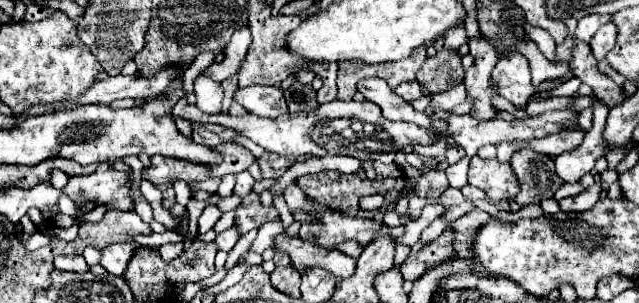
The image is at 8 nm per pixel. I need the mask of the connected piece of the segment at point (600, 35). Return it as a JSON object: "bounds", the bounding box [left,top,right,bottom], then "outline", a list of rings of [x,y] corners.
{"bounds":[590,22,618,60],"outline":[[[614,22],[604,24],[594,34],[594,38],[590,40],[590,48],[592,48],[592,54],[596,56],[596,60],[602,60],[612,50],[612,46],[616,44],[616,36],[618,36],[618,28]]]}

